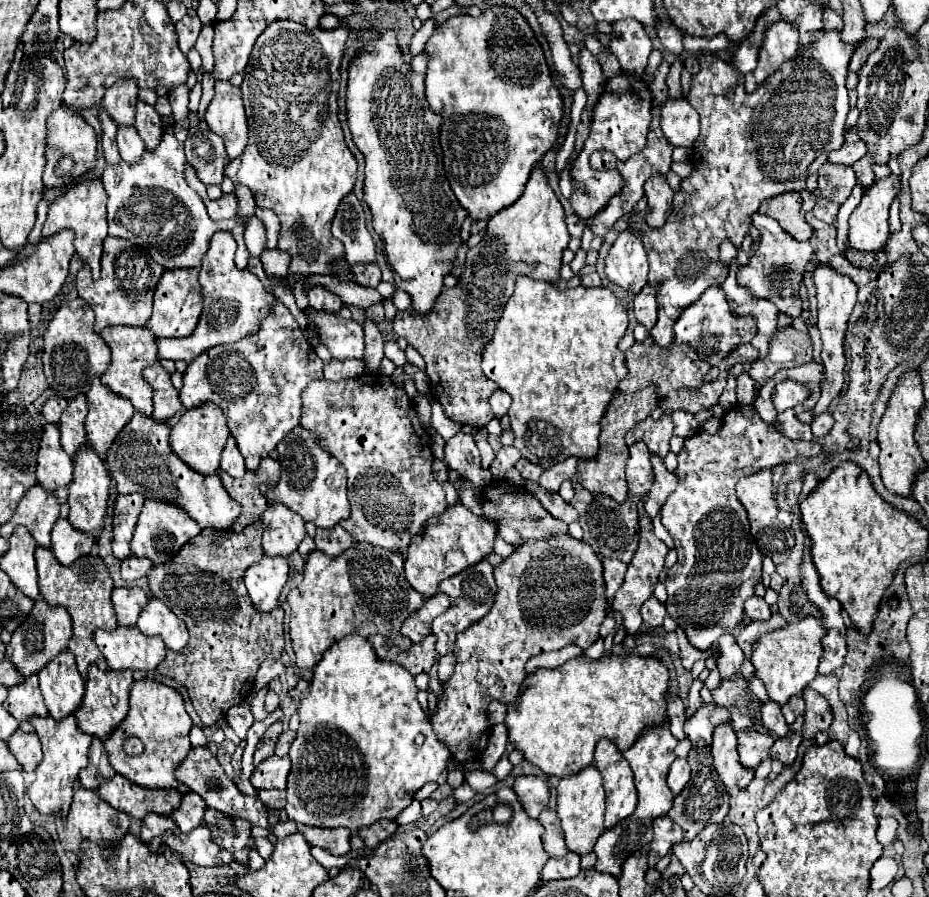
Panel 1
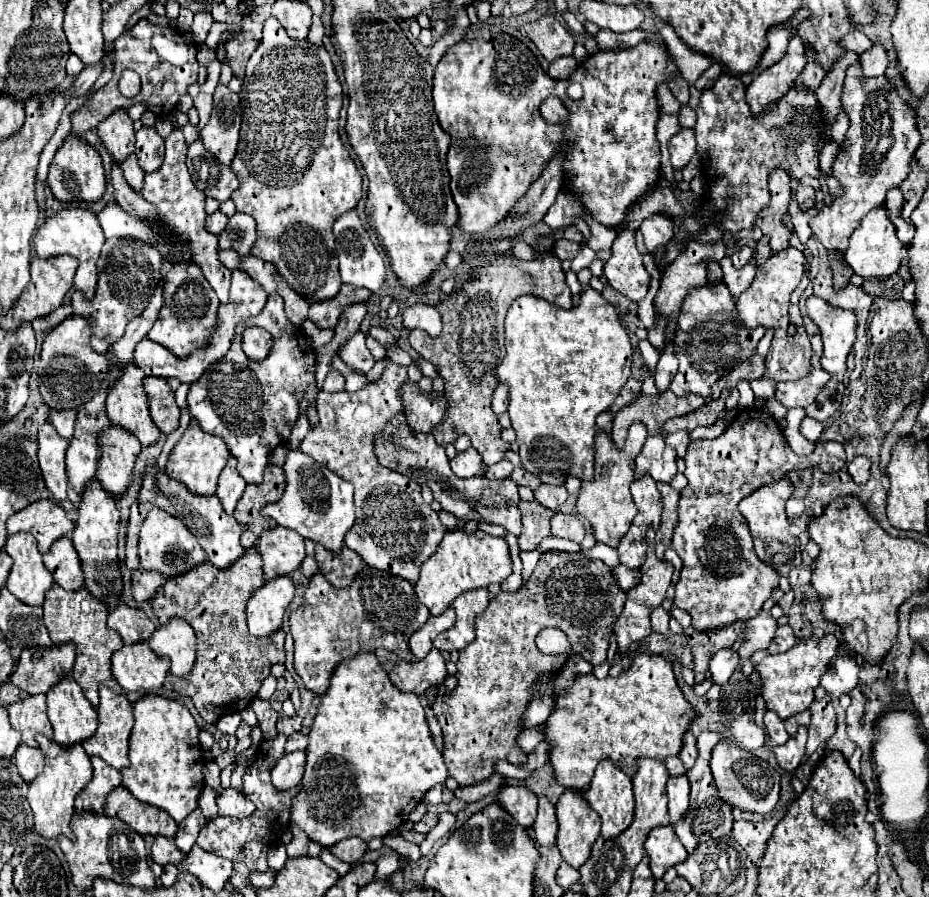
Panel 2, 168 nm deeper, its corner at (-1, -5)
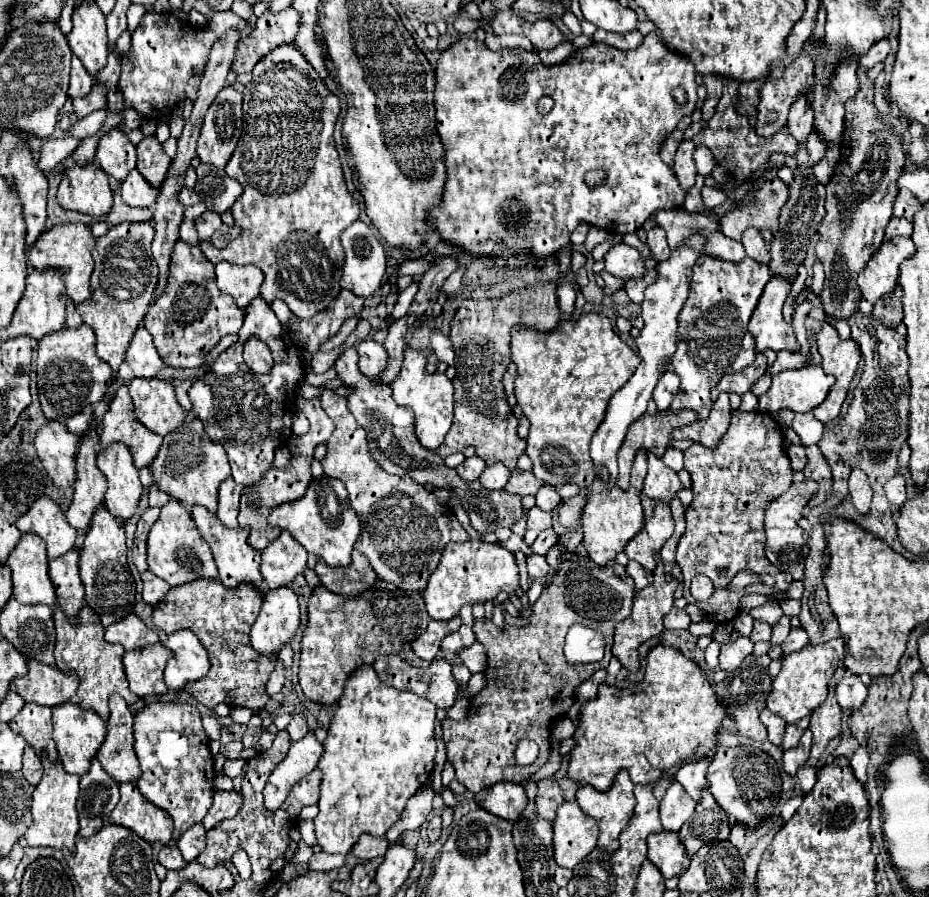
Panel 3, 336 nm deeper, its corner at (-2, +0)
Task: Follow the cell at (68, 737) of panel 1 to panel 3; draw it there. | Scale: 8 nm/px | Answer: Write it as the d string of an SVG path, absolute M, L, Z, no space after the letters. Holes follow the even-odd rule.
M43 754L43 778L37 784L35 792L33 792L33 806L31 806L31 816L33 822L27 828L27 832L23 834L25 844L27 846L51 846L51 848L67 848L67 850L75 850L75 838L77 838L77 810L75 810L75 802L79 796L79 776L75 774L67 774L61 766L61 762L51 764L47 754Z

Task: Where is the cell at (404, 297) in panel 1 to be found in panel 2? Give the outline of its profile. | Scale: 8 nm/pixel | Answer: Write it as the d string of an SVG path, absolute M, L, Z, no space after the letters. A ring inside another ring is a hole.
M416 303L402 311L402 325L406 329L416 329L416 327L424 329L432 337L436 337L442 329L438 311L432 305L424 305L424 303Z

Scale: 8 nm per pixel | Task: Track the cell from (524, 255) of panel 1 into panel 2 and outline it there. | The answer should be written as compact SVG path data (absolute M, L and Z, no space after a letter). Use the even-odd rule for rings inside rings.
M552 235L540 237L532 247L536 253L536 259L532 261L522 261L512 255L494 255L494 261L480 265L472 279L436 305L442 317L442 333L438 337L430 337L426 331L410 331L408 341L412 349L432 361L438 367L438 375L444 379L444 397L448 401L446 421L431 432L438 445L454 443L458 435L466 433L488 465L498 463L504 457L504 451L510 449L500 437L502 427L490 407L492 393L498 385L496 367L506 353L504 317L510 303L520 295L536 295L562 309L572 307L572 293L564 281L562 261L552 251L554 243L556 239Z

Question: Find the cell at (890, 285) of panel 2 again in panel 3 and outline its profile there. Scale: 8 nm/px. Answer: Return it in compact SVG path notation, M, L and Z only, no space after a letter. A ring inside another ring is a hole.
M897 286L889 296L885 296L885 300L879 300L873 308L873 314L883 326L887 328L899 328L899 324L903 322L903 310L901 310L901 288Z

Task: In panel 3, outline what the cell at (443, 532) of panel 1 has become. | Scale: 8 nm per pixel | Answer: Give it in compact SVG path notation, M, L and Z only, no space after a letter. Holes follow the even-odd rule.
M483 540L451 542L439 562L439 568L429 576L427 590L423 592L427 612L433 620L451 620L459 614L461 606L475 602L495 602L499 592L519 590L519 570L515 554L497 544Z

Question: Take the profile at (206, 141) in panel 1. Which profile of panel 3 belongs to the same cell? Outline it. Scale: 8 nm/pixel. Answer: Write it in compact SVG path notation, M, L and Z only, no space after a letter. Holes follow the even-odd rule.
M201 164L197 168L195 192L199 192L199 198L201 198L201 202L205 202L207 210L223 214L233 208L235 200L243 192L243 188L237 180L229 178L225 174L225 170L217 170L215 166Z

